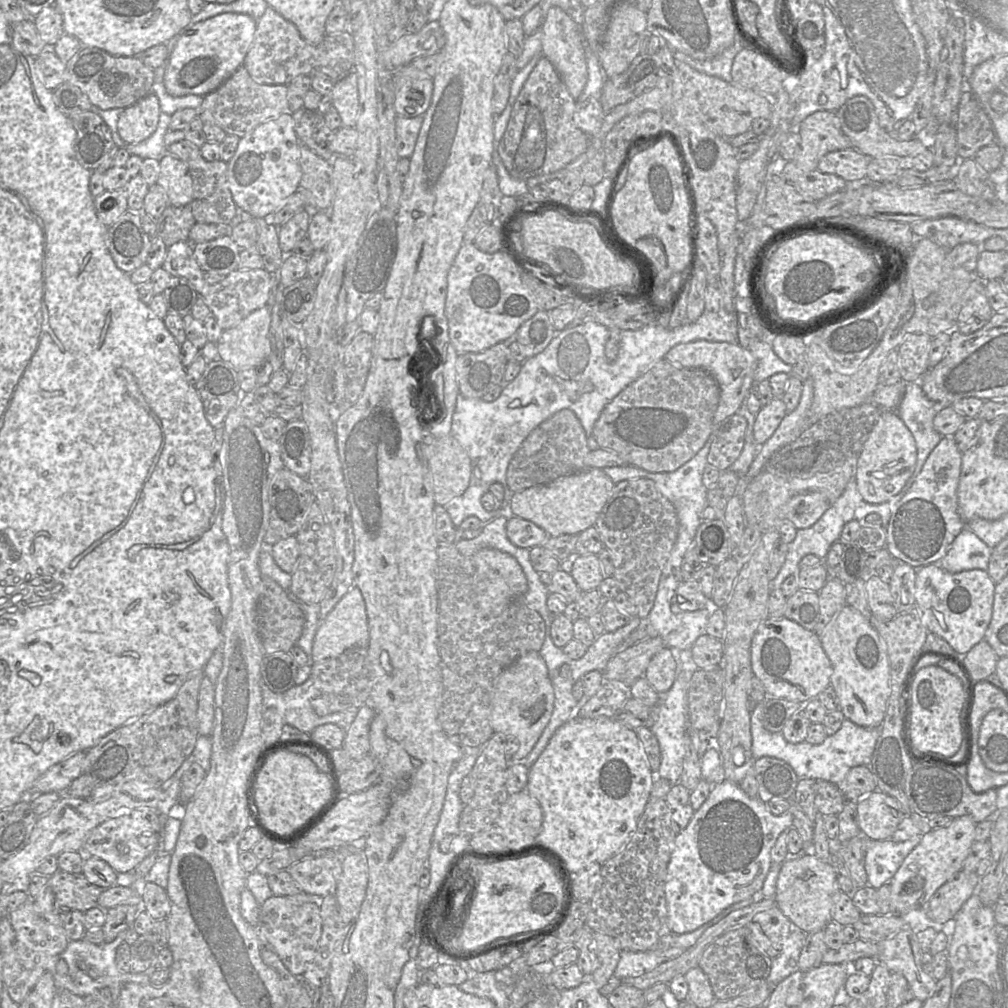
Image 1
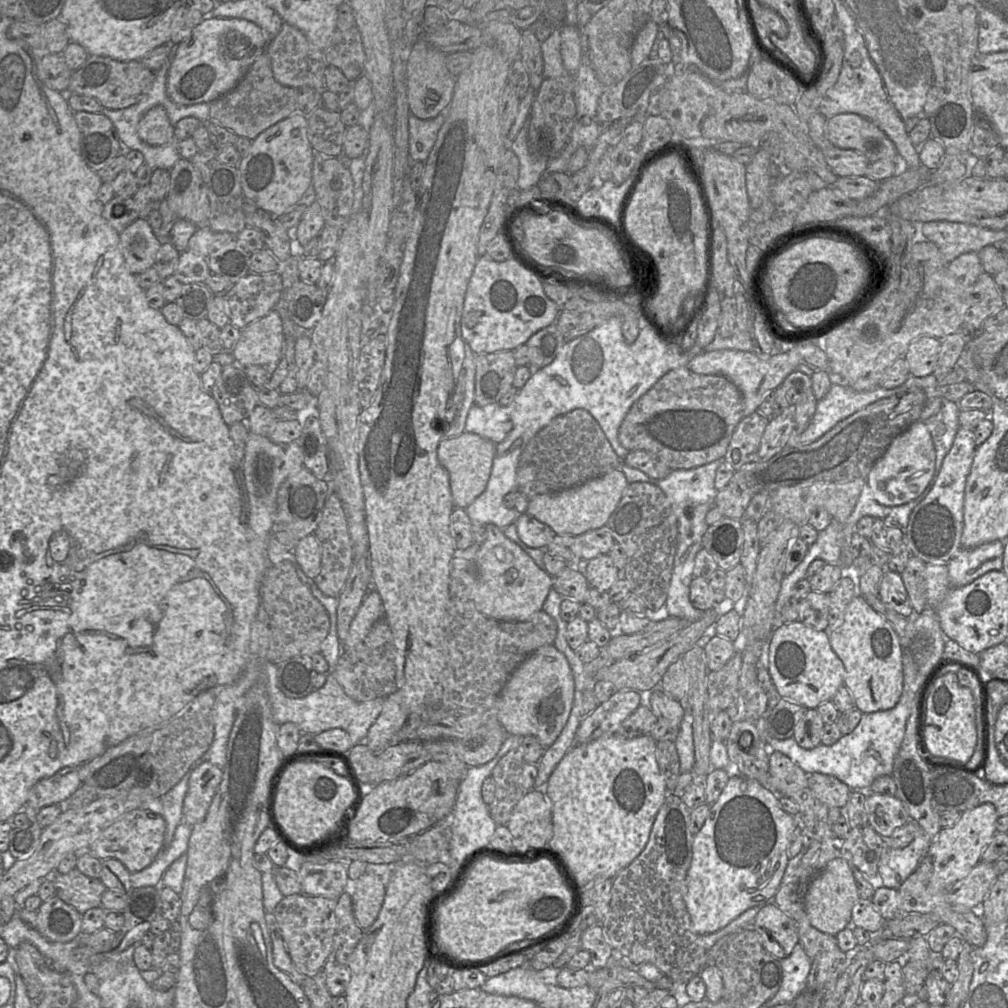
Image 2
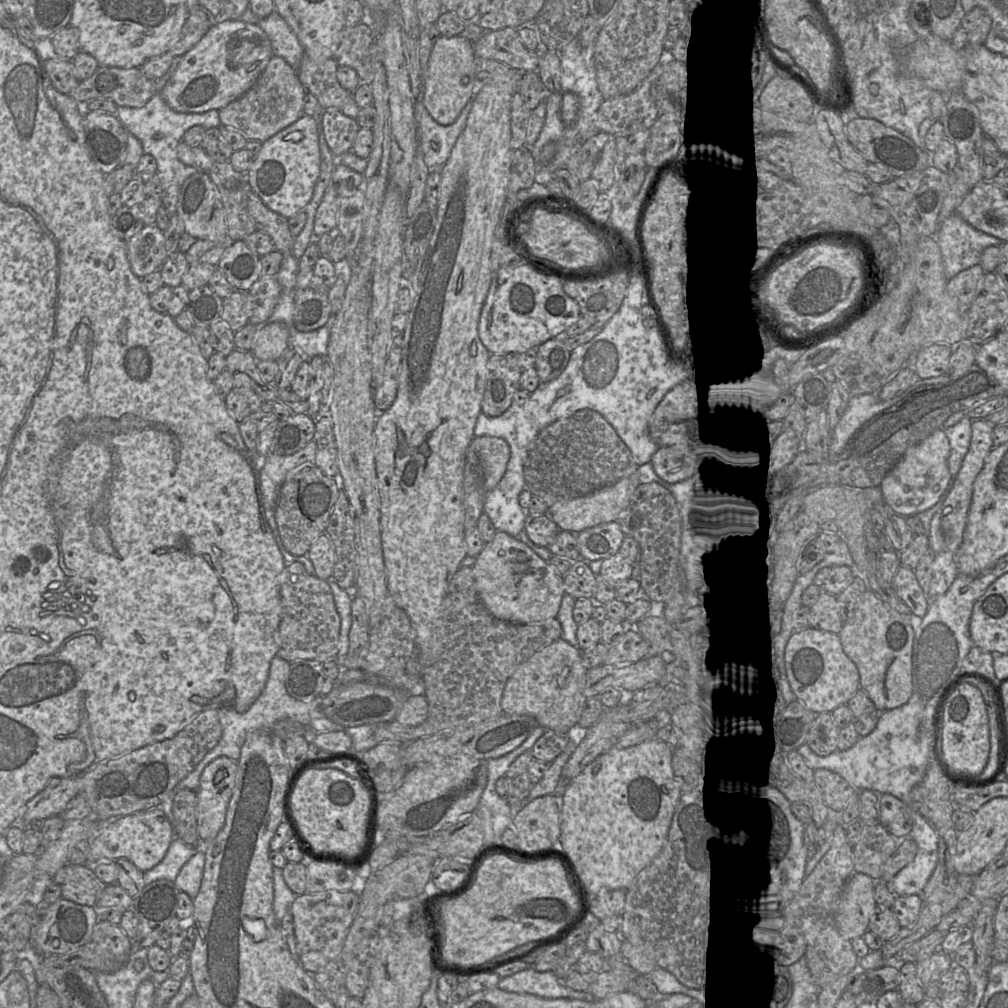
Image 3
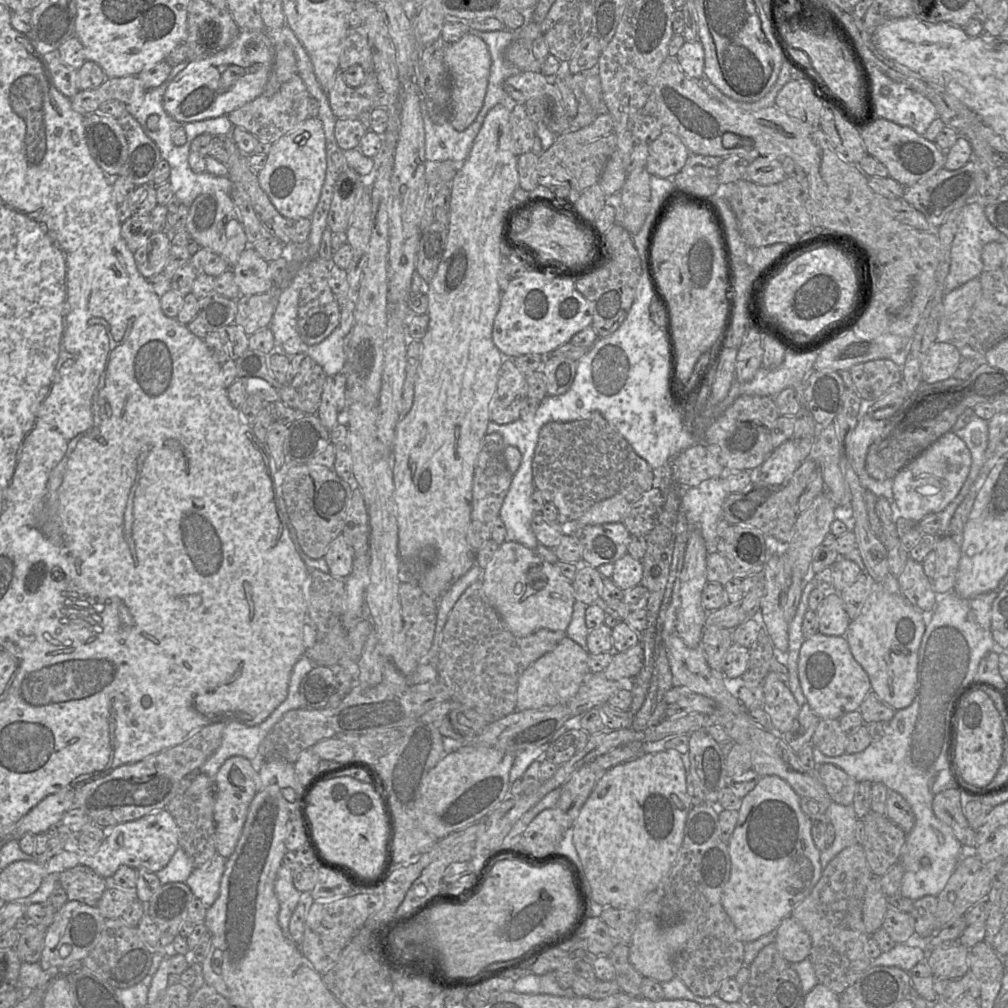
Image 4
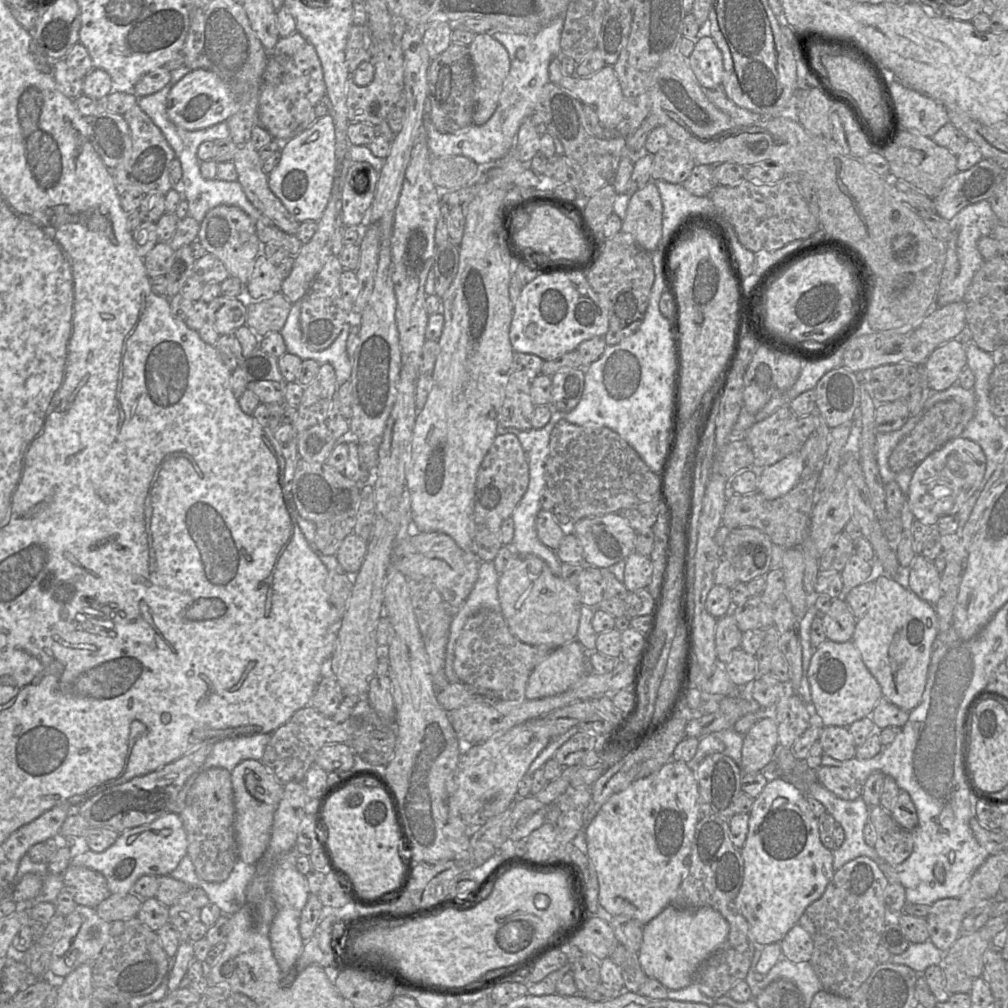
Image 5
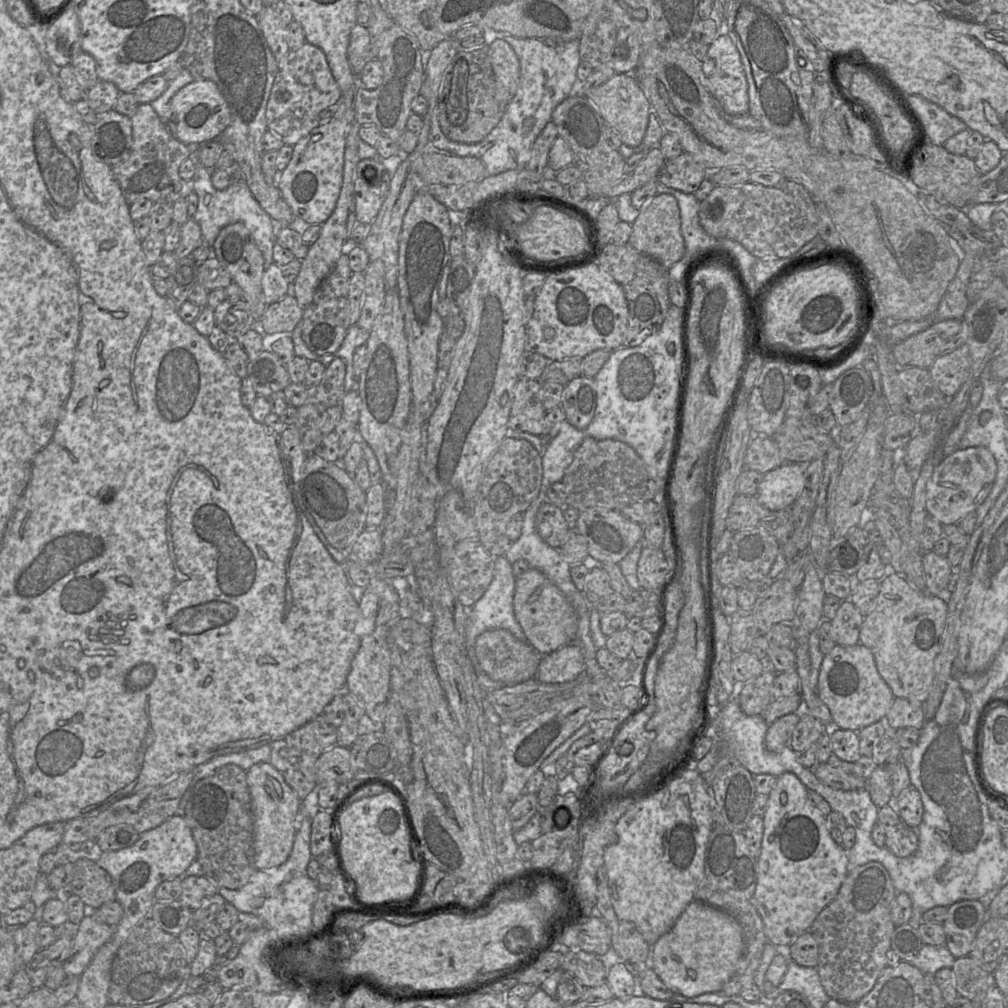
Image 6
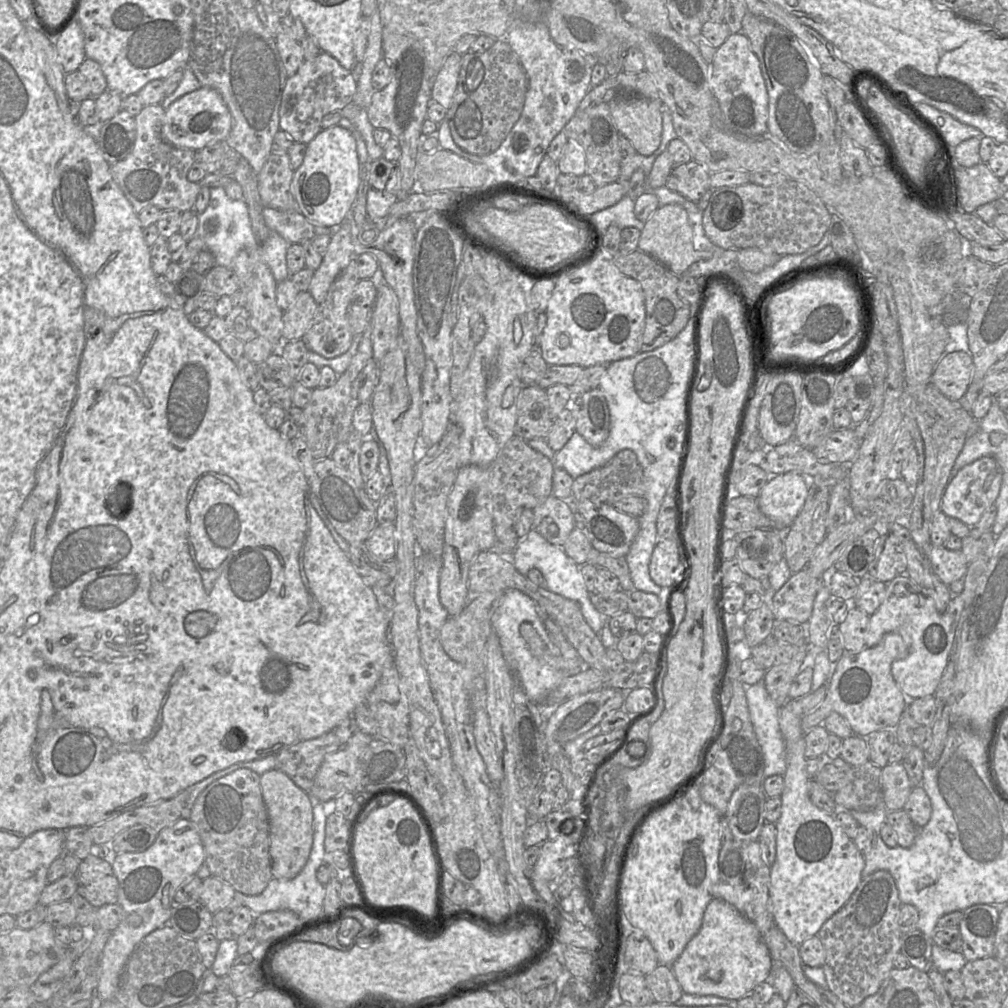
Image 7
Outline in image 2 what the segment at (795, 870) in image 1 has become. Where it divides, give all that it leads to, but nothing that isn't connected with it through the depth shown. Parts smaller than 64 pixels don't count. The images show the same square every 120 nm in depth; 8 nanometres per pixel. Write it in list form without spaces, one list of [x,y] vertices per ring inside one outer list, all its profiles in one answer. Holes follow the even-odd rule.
[[[842,858],[830,861],[806,885],[802,902],[811,925],[817,930],[836,935],[851,926],[852,909],[860,899],[851,865]]]

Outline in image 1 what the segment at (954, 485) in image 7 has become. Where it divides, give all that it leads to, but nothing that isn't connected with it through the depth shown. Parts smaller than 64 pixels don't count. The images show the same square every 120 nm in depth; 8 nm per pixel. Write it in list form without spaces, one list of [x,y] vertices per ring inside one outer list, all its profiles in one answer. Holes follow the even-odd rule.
[[[881,409],[858,458],[854,477],[863,499],[872,504],[884,503],[904,493],[915,476],[917,446],[915,439],[896,411]]]

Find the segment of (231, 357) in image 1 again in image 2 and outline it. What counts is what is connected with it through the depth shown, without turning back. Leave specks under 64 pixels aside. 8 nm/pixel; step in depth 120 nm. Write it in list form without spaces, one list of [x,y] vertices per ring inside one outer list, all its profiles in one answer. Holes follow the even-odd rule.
[[[273,309],[241,330],[231,353],[236,364],[265,366],[282,354],[284,332],[280,314]]]

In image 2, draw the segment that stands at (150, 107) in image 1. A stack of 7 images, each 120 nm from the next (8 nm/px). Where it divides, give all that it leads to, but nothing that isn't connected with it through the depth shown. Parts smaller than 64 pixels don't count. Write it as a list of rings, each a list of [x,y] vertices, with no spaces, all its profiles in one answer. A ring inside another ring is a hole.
[[[154,106],[143,115],[137,127],[137,134],[143,142],[152,146],[177,143],[174,127],[162,106]]]

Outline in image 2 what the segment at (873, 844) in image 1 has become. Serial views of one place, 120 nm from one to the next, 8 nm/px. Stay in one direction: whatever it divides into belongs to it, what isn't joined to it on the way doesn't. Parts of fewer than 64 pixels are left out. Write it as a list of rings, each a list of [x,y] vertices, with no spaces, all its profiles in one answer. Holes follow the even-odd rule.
[[[915,827],[915,839],[907,847],[893,850],[885,846],[878,863],[881,885],[897,890],[916,871],[930,844],[930,837]]]

